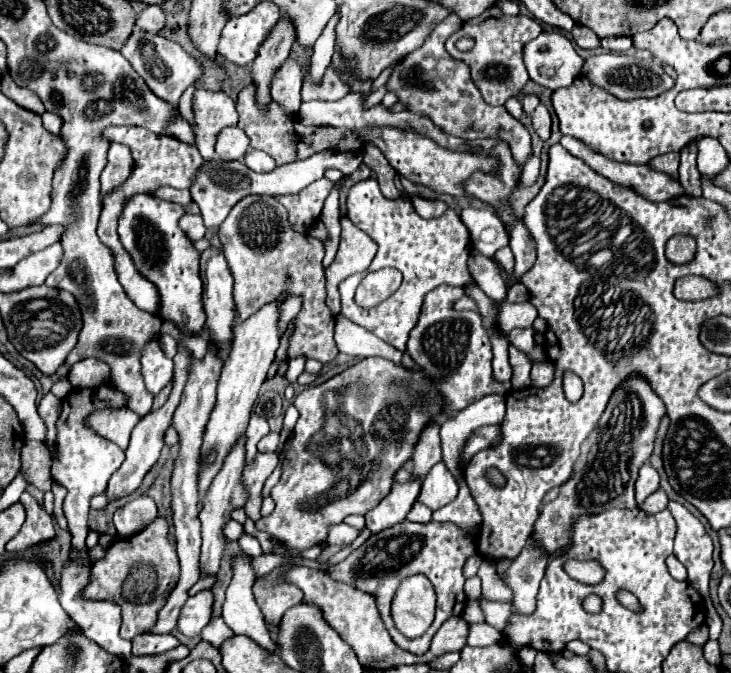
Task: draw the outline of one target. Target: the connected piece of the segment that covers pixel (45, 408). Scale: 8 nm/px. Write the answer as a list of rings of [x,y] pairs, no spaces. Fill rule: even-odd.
[[[51,392],[44,395],[42,400],[40,400],[40,404],[38,404],[38,414],[40,414],[40,418],[46,424],[46,440],[44,440],[44,444],[48,448],[52,448],[54,440],[56,440],[54,422],[56,422],[56,418],[60,414],[60,400],[58,400],[58,397]]]

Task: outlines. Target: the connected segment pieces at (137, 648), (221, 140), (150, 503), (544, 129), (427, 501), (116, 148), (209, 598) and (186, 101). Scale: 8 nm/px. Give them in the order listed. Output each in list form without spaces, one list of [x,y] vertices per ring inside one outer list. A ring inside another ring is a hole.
[[[138,634],[132,640],[132,654],[134,656],[152,656],[160,652],[168,652],[180,646],[180,640],[172,634]]]
[[[232,126],[218,132],[214,148],[222,160],[242,160],[250,148],[248,142],[250,142],[248,136],[240,128]]]
[[[140,496],[114,512],[114,526],[118,534],[132,534],[148,526],[156,518],[156,504],[150,496]]]
[[[540,104],[534,114],[532,114],[532,126],[534,126],[534,132],[542,138],[542,140],[548,140],[550,138],[550,112],[546,110],[544,104]]]
[[[440,462],[424,478],[418,502],[428,506],[430,510],[438,510],[438,508],[450,504],[450,500],[456,494],[458,494],[458,484],[452,478],[452,474],[448,472],[448,468]]]
[[[112,142],[110,150],[108,150],[108,166],[104,168],[104,172],[100,176],[102,203],[107,194],[110,196],[112,192],[116,192],[128,180],[128,176],[132,172],[132,166],[134,166],[134,160],[130,156],[128,146]]]
[[[210,590],[198,592],[196,596],[188,598],[188,604],[184,604],[184,608],[180,610],[180,620],[176,624],[178,632],[188,638],[200,636],[202,628],[212,618],[212,604],[214,604],[214,596]]]
[[[189,86],[179,100],[179,111],[181,116],[194,128],[194,115],[192,113],[191,101],[195,87]]]

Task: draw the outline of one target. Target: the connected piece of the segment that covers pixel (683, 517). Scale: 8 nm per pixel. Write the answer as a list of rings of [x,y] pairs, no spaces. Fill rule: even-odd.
[[[668,502],[668,510],[676,520],[676,536],[674,536],[674,556],[688,570],[688,584],[700,592],[702,598],[708,598],[708,580],[712,562],[712,540],[706,534],[700,520],[696,520],[682,504]]]

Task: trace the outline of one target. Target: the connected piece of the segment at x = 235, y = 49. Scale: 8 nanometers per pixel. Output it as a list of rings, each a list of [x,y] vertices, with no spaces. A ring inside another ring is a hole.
[[[260,2],[252,12],[230,18],[220,36],[218,56],[222,56],[224,62],[242,68],[250,66],[260,44],[268,38],[268,32],[272,32],[282,16],[284,12],[274,2]]]

